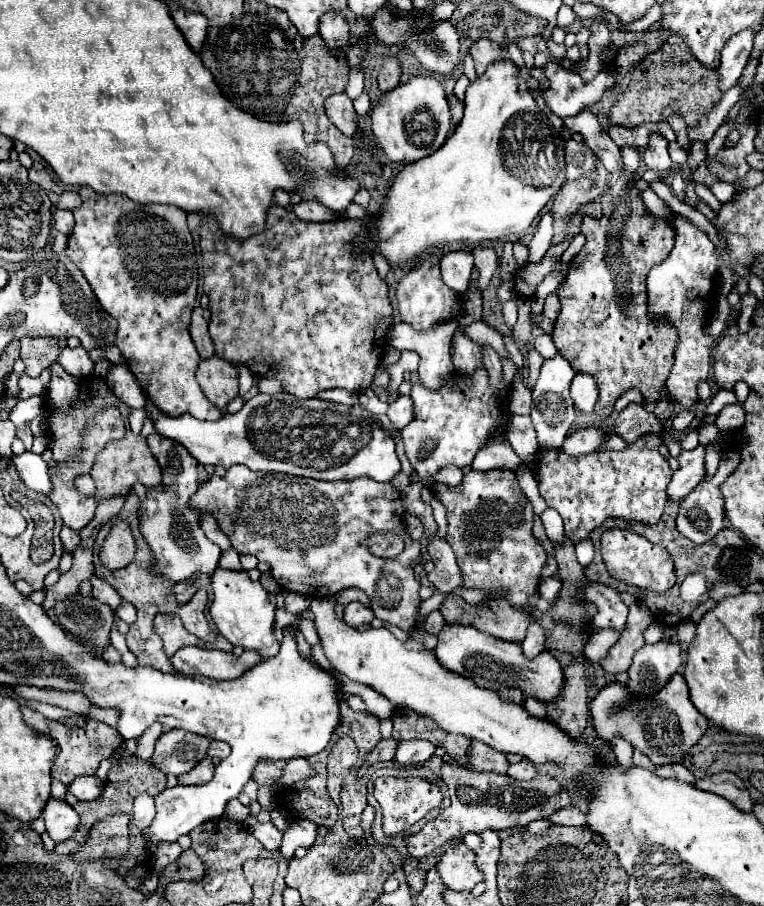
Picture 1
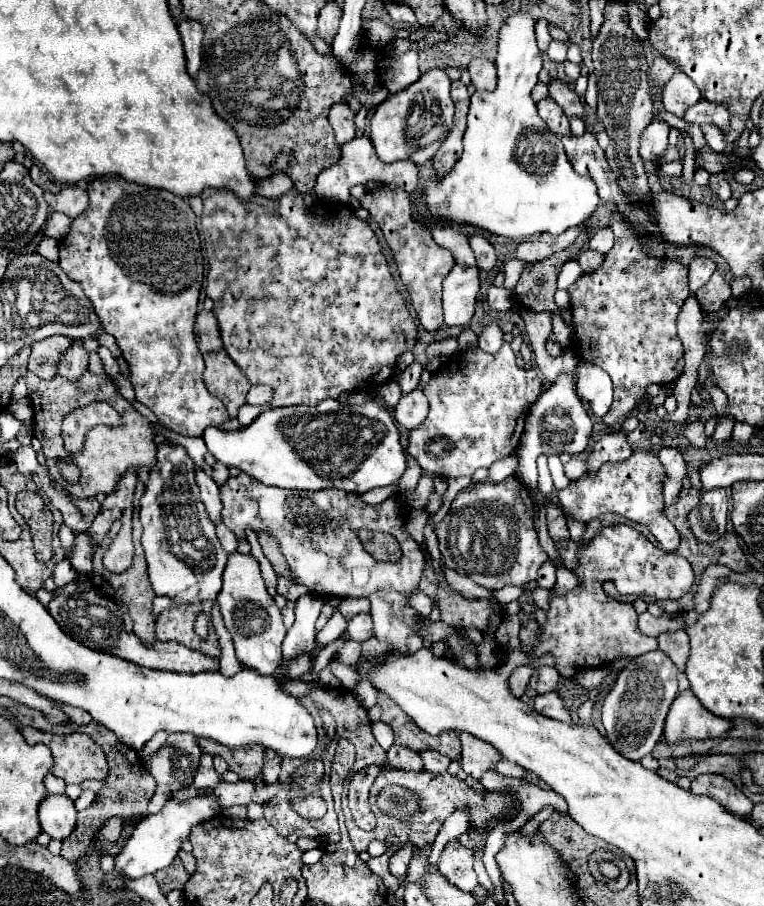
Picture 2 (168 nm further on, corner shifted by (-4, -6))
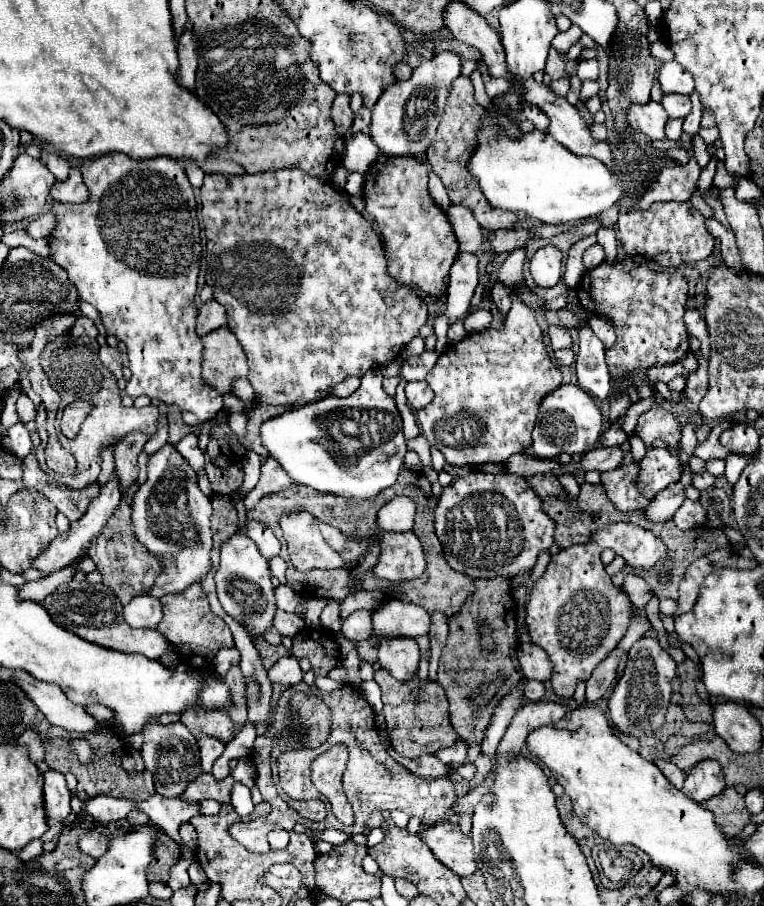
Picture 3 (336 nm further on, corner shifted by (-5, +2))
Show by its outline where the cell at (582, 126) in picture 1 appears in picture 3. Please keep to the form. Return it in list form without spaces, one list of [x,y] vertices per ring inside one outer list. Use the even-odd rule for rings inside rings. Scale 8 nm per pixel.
[[[552,47],[552,49],[550,49],[550,53],[548,53],[544,73],[548,73],[552,79],[560,79],[560,77],[564,77],[564,73],[566,73],[564,57],[562,57],[554,47]]]

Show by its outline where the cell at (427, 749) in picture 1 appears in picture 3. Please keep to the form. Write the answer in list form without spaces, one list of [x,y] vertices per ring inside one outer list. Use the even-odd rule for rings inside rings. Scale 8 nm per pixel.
[[[456,739],[456,743],[452,747],[446,747],[446,749],[440,749],[436,753],[436,757],[440,761],[444,761],[446,765],[462,765],[466,761],[466,751],[468,751],[468,745],[462,741],[462,739]]]

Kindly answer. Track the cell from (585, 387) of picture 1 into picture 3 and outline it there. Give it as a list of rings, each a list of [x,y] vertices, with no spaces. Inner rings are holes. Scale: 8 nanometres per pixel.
[[[582,325],[578,329],[580,335],[580,351],[576,357],[578,385],[600,401],[608,401],[610,397],[610,373],[604,361],[604,345],[594,335],[590,325]]]

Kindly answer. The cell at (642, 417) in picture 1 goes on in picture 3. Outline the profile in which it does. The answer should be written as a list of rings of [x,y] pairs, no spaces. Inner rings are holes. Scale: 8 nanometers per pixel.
[[[596,445],[594,449],[590,449],[590,451],[580,459],[580,465],[582,465],[584,471],[596,469],[596,471],[604,473],[604,471],[616,469],[616,467],[622,463],[622,459],[624,459],[624,453],[622,453],[620,447],[610,447],[610,449],[606,449],[606,447]]]

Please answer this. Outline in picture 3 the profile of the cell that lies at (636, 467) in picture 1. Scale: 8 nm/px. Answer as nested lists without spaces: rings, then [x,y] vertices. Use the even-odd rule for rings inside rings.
[[[628,461],[622,463],[618,469],[602,473],[602,485],[606,489],[608,499],[614,503],[618,511],[634,511],[644,509],[650,501],[636,489],[638,477],[638,463]]]

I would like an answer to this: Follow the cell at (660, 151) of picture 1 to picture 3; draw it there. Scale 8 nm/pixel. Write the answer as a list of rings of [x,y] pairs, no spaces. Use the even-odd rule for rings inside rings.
[[[648,101],[644,105],[632,105],[632,109],[628,109],[630,127],[634,131],[644,133],[652,141],[666,139],[666,135],[664,135],[666,121],[668,121],[668,115],[666,115],[664,107],[656,101]]]

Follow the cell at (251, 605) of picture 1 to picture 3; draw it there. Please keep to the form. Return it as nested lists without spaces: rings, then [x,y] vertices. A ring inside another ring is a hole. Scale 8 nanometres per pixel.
[[[234,533],[228,541],[220,545],[220,565],[214,573],[218,599],[228,615],[232,615],[238,623],[246,625],[252,637],[262,637],[264,631],[272,625],[276,601],[274,601],[274,587],[270,583],[268,561],[258,553],[254,541],[246,535]]]

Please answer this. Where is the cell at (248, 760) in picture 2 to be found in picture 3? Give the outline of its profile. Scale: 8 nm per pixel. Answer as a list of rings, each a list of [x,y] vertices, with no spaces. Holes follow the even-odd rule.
[[[226,711],[222,713],[182,713],[180,721],[190,729],[192,735],[212,735],[222,739],[224,743],[230,741],[230,731],[234,731],[234,723]]]

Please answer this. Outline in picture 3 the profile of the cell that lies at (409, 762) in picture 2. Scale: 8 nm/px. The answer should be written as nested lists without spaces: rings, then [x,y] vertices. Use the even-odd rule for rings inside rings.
[[[390,747],[390,757],[394,757],[400,765],[404,765],[410,773],[416,773],[416,777],[424,777],[424,779],[440,779],[440,777],[448,777],[452,771],[446,763],[438,761],[434,755],[422,755],[418,759],[406,759],[400,757],[400,753],[396,753]]]

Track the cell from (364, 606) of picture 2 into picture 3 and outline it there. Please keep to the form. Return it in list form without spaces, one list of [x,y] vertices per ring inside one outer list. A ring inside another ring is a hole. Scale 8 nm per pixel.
[[[356,591],[350,593],[342,603],[340,603],[340,617],[346,619],[348,615],[352,615],[358,609],[378,609],[378,605],[382,605],[384,597],[380,591]]]

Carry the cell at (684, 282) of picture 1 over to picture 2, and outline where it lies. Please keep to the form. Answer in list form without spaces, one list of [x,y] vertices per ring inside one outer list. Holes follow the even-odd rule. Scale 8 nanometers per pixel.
[[[693,257],[693,261],[689,263],[689,289],[691,289],[691,293],[695,293],[707,285],[715,267],[717,265],[711,257]]]

